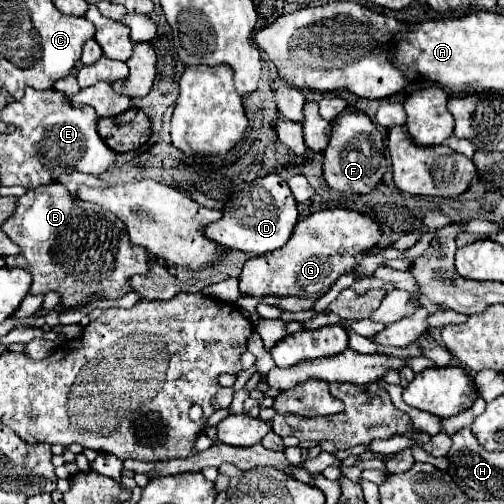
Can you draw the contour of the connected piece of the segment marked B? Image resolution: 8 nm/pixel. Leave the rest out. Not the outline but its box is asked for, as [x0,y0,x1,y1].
[2,183,150,307]

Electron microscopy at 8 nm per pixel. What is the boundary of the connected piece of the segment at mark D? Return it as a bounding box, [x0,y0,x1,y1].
[202,175,296,255]

